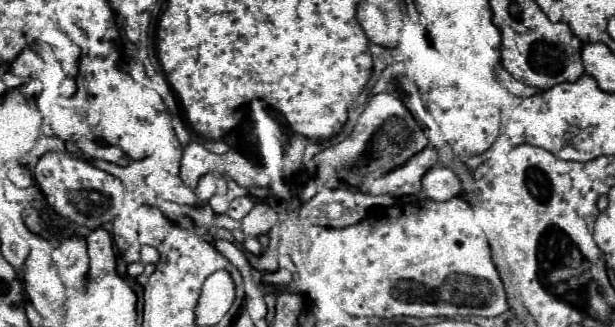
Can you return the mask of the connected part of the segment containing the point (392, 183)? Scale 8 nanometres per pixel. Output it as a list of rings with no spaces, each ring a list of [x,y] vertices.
[[[426,147],[416,157],[406,161],[402,167],[396,167],[394,171],[376,179],[368,191],[372,195],[392,195],[392,197],[416,195],[422,189],[422,177],[436,163],[438,163],[438,151],[434,147]]]

